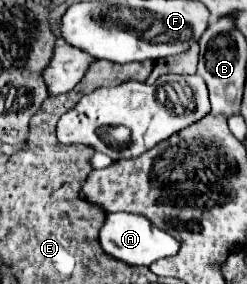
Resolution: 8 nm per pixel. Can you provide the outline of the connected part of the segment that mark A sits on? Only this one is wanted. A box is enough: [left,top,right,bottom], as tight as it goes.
[100,212,178,266]

